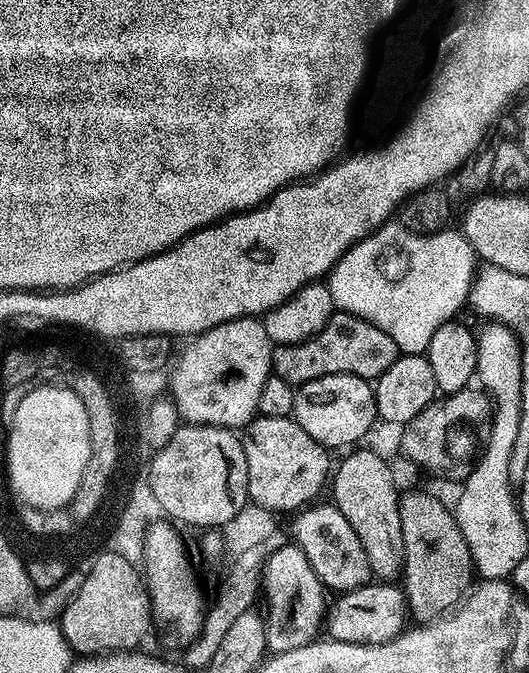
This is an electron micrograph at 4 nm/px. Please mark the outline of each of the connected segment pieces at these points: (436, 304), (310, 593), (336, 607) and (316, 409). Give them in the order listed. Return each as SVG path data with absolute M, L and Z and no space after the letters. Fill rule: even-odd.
M399 222L376 228L348 249L326 277L333 305L386 330L405 356L427 353L434 330L469 303L478 257L463 231L415 232Z
M285 546L270 554L268 560L263 564L262 575L262 600L264 598L265 602L268 603L268 614L266 613L263 617L263 621L265 642L269 653L275 654L286 650L294 650L298 646L310 644L317 639L318 632L316 630L319 626L321 629L322 619L326 612L324 595L326 595L325 587L320 583L305 554L299 548Z
M369 582L360 588L341 592L335 599L337 600L333 604L331 601L330 607L326 612L327 639L337 640L338 642L350 642L351 644L379 646L381 644L388 644L394 637L399 636L401 632L405 631L406 623L404 624L404 619L407 621L410 616L408 602L404 599L403 587L397 586L395 583Z
M330 374L322 378L314 378L310 382L299 385L295 389L295 394L292 416L300 423L302 430L306 430L306 434L310 434L310 438L314 438L314 442L318 442L323 448L329 450L335 450L335 448L351 449L363 441L360 439L371 430L372 423L377 423L376 393L373 385L357 376Z

